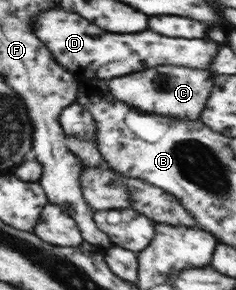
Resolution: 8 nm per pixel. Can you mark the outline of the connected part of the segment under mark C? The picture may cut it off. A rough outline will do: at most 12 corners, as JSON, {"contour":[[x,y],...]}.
{"contour":[[154,67],[108,81],[144,113],[199,119],[213,71]]}

